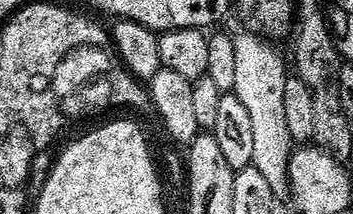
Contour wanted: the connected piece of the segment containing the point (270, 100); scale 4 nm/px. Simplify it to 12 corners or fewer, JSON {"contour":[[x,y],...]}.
{"contour":[[255,31],[233,35],[233,92],[253,126],[253,159],[288,192],[282,57]]}

